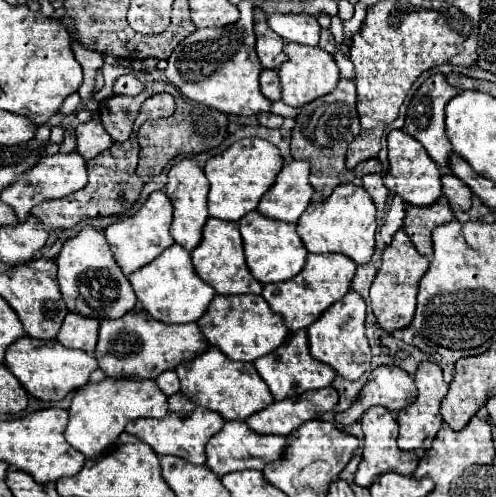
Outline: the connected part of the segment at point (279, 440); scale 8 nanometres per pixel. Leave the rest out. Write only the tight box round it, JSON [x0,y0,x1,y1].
[205,421,287,477]

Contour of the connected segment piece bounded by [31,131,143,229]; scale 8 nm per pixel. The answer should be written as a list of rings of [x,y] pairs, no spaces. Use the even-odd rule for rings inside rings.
[[[135,131],[131,137],[123,143],[113,143],[107,151],[99,153],[97,157],[87,161],[87,171],[89,171],[89,183],[61,199],[51,199],[35,205],[31,213],[39,217],[39,221],[51,229],[71,229],[75,227],[81,219],[85,217],[97,217],[97,215],[117,215],[127,209],[131,209],[133,201],[139,197],[143,179],[135,173],[137,161],[139,161],[139,143],[135,139]]]

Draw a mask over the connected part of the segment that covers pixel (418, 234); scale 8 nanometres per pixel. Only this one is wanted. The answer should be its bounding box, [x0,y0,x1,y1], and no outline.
[405,195,453,259]

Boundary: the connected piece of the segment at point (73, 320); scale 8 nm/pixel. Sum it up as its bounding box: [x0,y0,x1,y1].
[57,313,99,355]

